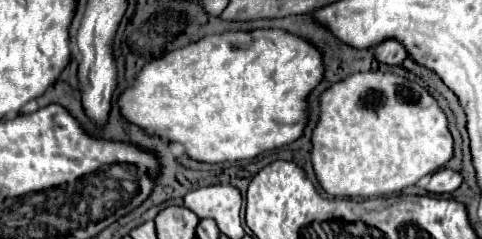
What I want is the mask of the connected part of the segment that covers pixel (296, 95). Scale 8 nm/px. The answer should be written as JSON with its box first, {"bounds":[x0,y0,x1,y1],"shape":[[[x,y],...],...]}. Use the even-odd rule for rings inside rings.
{"bounds":[118,30,322,162],"shape":[[[280,30],[226,32],[206,36],[190,46],[148,62],[134,84],[118,96],[120,114],[148,134],[184,146],[184,154],[196,162],[250,160],[266,150],[286,146],[300,138],[306,124],[306,96],[322,80],[322,54],[306,40]]]}

